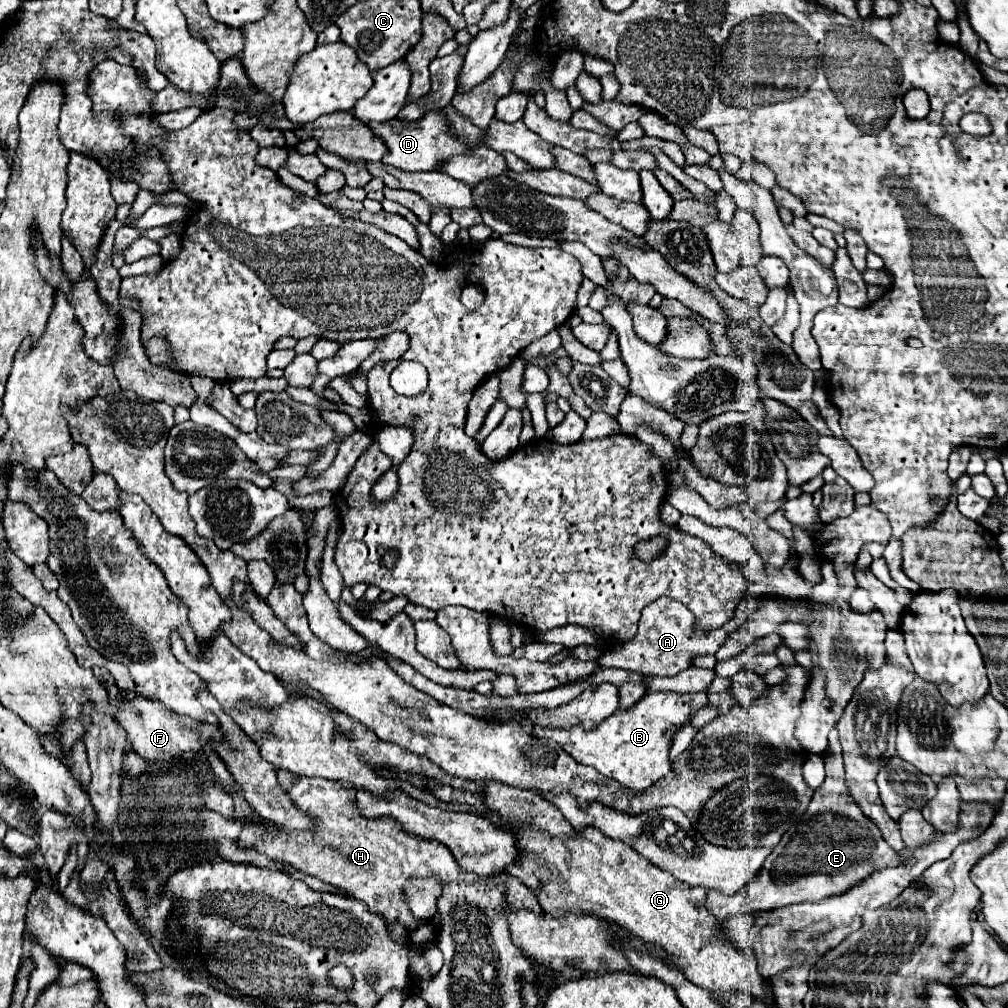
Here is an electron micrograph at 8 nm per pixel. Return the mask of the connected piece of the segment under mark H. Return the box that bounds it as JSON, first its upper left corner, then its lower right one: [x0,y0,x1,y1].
[242,776,476,944]

